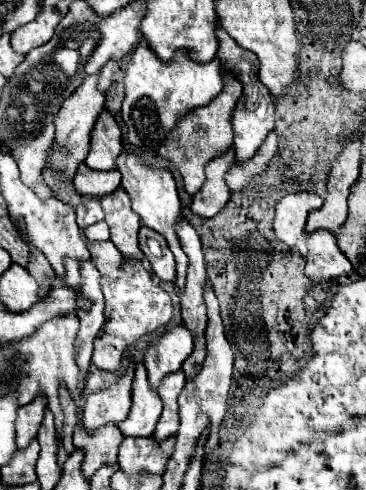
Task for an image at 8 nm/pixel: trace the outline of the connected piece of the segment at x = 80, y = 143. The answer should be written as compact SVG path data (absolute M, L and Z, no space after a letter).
M98 74L86 76L84 82L80 84L80 88L76 88L76 92L72 92L72 96L68 96L62 102L62 106L60 106L60 110L56 112L56 118L54 118L56 142L60 142L64 148L60 152L52 152L50 162L58 172L62 172L62 176L66 180L72 180L74 174L76 174L78 164L86 160L86 154L90 150L90 132L92 132L92 128L96 124L98 114L104 108L104 92L100 92L96 88L96 84L98 84Z

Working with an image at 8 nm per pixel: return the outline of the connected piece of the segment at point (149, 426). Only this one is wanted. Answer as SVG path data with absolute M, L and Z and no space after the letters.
M138 364L134 382L132 382L132 408L130 408L128 418L120 422L118 428L124 436L150 438L160 418L160 412L162 412L162 400L148 386L144 364Z

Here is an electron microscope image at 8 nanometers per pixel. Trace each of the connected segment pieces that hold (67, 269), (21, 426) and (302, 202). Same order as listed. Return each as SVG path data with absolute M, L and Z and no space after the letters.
M66 258L64 262L64 276L56 276L54 278L54 288L60 288L60 286L70 286L70 288L76 288L80 286L80 268L78 268L78 262L72 260L72 258Z
M36 398L36 400L32 400L32 404L26 404L26 406L18 408L16 444L18 444L20 450L26 448L36 438L36 432L40 428L42 418L44 418L44 408L46 408L44 398Z
M298 192L284 196L276 204L276 218L274 218L276 238L288 246L296 246L298 238L304 234L304 224L308 214L320 206L322 198L318 194Z

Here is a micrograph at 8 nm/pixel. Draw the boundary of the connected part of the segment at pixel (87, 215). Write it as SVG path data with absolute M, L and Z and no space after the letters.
M82 198L80 206L76 208L76 216L78 216L76 222L78 222L78 226L82 230L86 226L90 226L90 224L96 224L98 220L104 220L104 212L102 212L102 208L100 208L96 198Z

